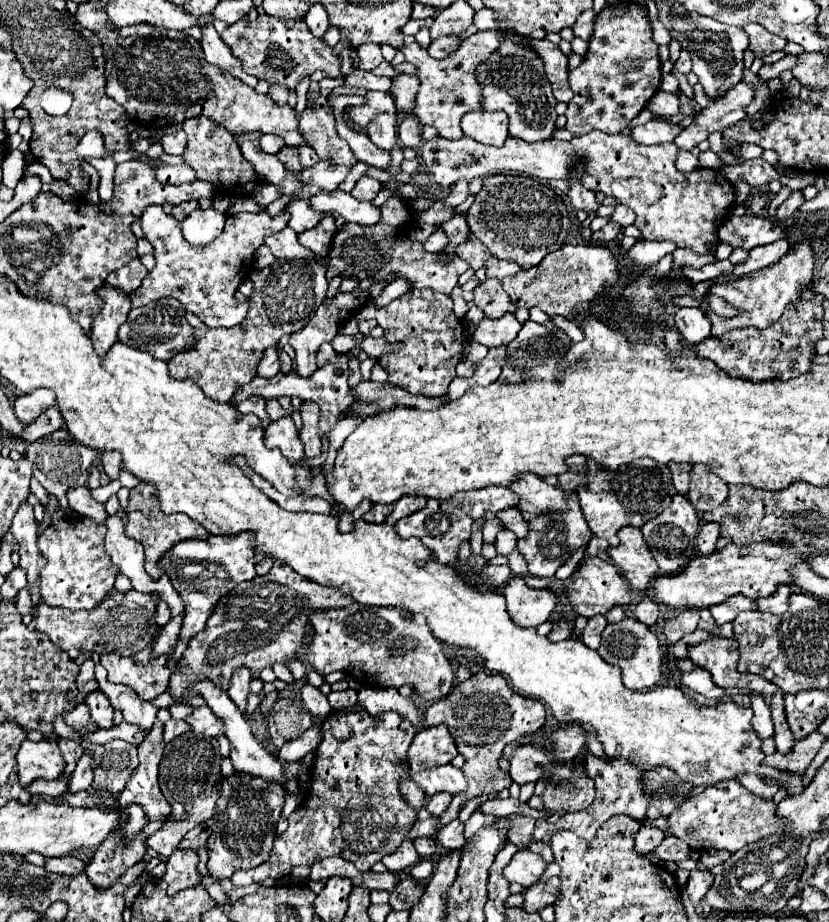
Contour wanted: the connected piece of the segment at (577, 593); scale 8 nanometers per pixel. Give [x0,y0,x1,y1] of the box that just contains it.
[564,557,630,619]

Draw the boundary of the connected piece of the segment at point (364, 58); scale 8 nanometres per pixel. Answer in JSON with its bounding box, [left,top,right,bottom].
[356,43,384,71]

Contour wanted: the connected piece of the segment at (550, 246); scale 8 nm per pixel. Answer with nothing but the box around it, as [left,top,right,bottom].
[468,175,570,269]

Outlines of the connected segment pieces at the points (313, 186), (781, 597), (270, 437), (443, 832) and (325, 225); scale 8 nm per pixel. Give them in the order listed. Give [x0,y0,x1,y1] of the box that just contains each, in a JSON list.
[[294,159,350,199],[756,585,792,613],[264,415,304,463],[436,819,464,851],[298,213,336,257]]

